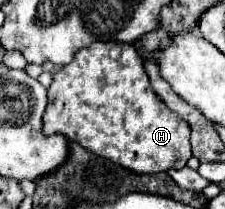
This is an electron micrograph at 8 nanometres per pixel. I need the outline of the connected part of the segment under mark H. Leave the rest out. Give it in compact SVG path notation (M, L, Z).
M93 43L75 53L73 61L53 73L53 83L49 87L49 105L43 115L43 133L49 131L67 135L73 141L79 141L85 149L119 163L129 171L143 173L163 173L169 169L181 169L191 157L189 135L191 127L179 119L165 103L151 91L149 77L143 69L143 61L137 55L133 45L115 45L115 43Z

